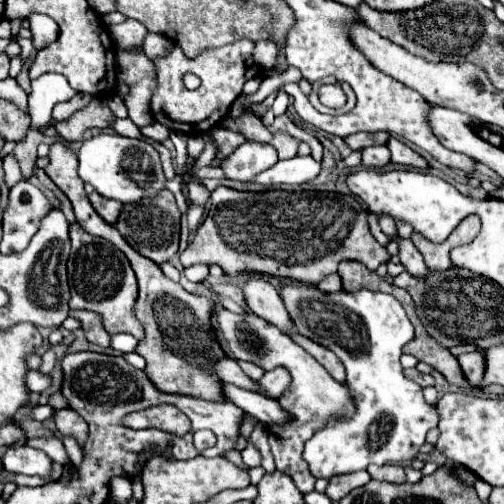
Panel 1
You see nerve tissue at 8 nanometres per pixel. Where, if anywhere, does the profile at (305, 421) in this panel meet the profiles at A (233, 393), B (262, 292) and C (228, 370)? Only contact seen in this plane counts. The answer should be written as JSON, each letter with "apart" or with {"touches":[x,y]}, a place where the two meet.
{"A":{"touches":[283,411]},"B":{"touches":[267,320]},"C":{"touches":[232,357]}}

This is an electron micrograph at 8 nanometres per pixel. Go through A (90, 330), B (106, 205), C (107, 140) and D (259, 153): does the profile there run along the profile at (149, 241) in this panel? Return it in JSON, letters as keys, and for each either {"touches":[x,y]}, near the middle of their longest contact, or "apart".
{"A":"apart","B":{"touches":[118,215]},"C":{"touches":[143,198]},"D":"apart"}

